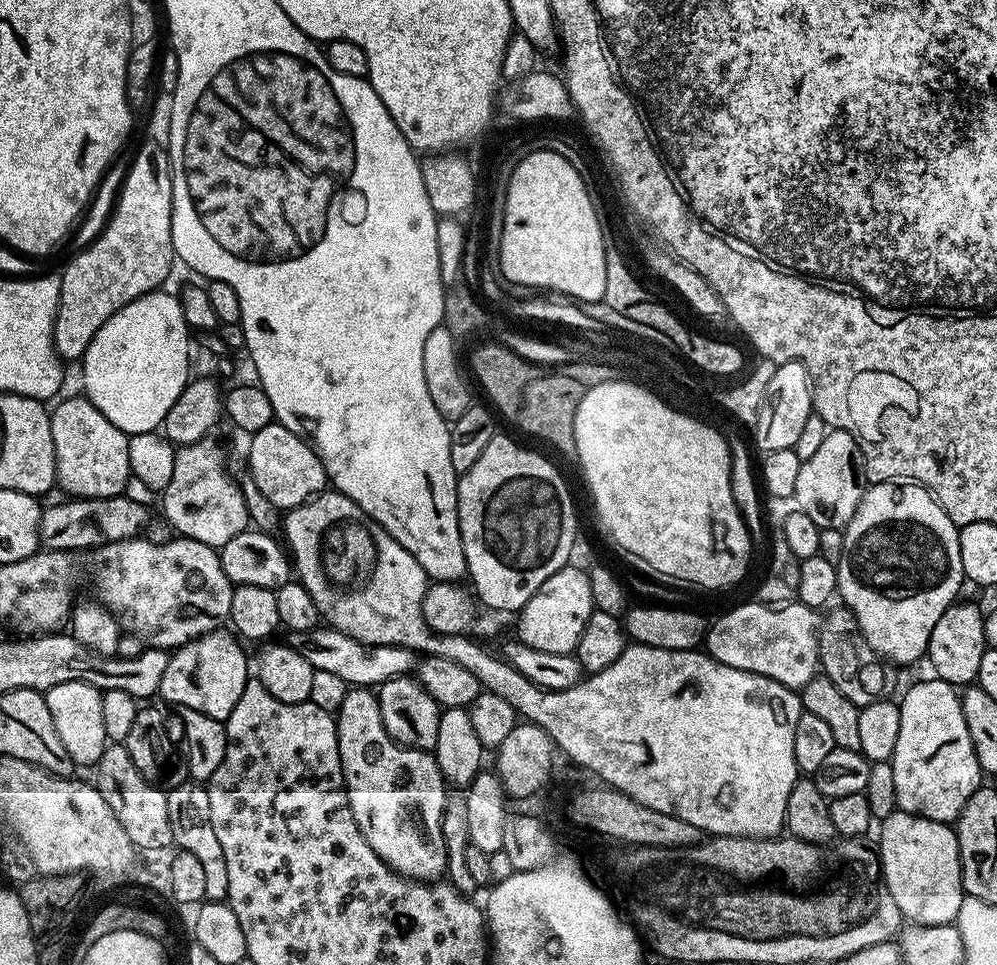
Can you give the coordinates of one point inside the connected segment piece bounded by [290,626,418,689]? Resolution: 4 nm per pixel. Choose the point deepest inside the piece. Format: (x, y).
(362, 665)

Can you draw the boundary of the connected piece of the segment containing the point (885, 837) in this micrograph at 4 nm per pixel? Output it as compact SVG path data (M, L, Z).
M896 811L880 827L880 871L901 917L914 924L951 924L965 898L955 831L943 820Z

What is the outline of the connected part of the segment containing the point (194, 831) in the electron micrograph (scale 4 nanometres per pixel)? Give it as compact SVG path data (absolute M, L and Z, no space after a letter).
M189 782L177 788L167 789L166 795L175 847L198 858L205 876L207 899L212 902L227 901L230 878L226 878L226 858L222 854L222 845L214 835L214 821L210 819L210 794L207 787L200 782Z

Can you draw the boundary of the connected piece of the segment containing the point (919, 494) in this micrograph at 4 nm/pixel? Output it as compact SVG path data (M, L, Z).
M889 482L886 484L871 485L865 491L862 502L856 507L854 518L843 529L844 545L842 546L842 558L836 565L836 587L838 596L843 607L846 607L854 613L858 626L862 630L862 634L866 638L866 642L870 642L870 646L877 654L891 662L893 665L912 664L915 660L923 661L928 651L928 643L930 642L930 634L934 634L934 626L938 626L938 618L942 618L942 614L946 614L946 610L952 604L957 603L960 587L966 584L964 571L962 570L962 554L960 553L960 528L946 514L946 510L936 501L935 495L929 492L923 484L915 482Z

